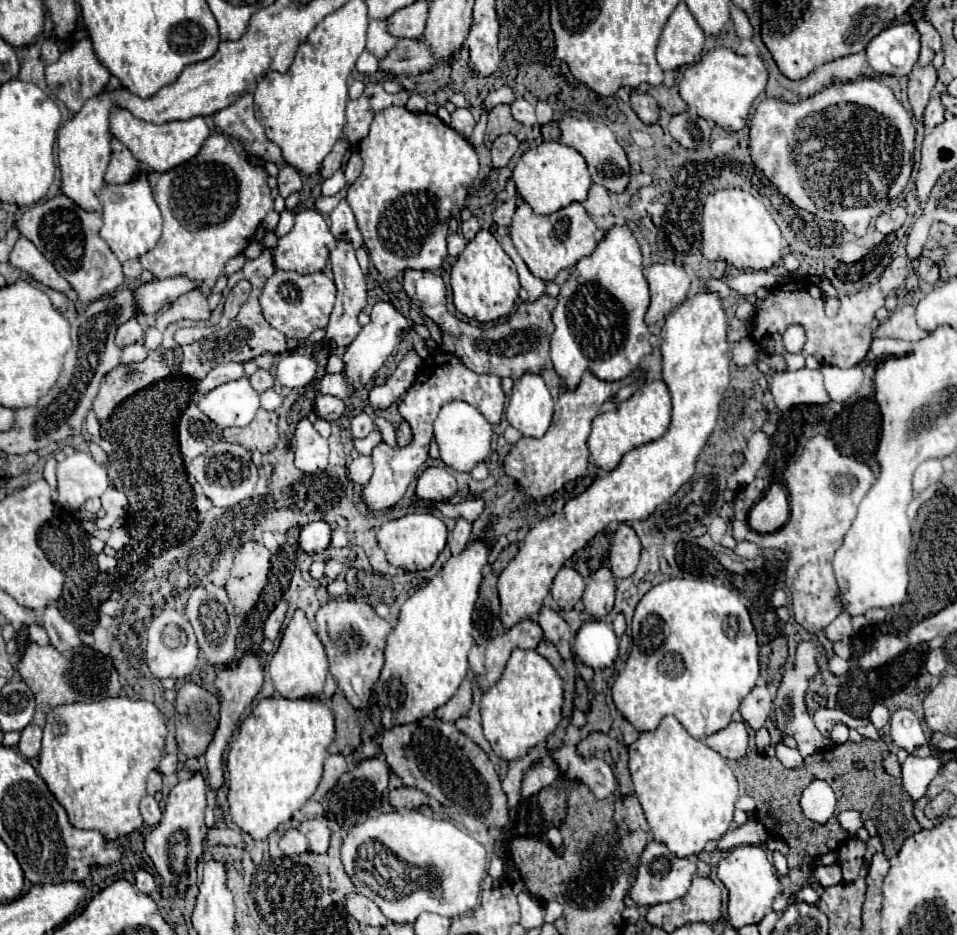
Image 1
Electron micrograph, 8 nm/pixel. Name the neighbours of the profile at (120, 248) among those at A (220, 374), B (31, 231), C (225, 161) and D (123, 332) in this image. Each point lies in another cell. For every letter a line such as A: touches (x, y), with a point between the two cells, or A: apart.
A: apart
B: touches (106, 242)
C: touches (160, 213)
D: apart

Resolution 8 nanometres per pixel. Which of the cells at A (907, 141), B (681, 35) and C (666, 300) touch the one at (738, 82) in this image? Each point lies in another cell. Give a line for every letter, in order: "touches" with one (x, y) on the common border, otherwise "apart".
A: touches (751, 112)
B: touches (691, 63)
C: apart

